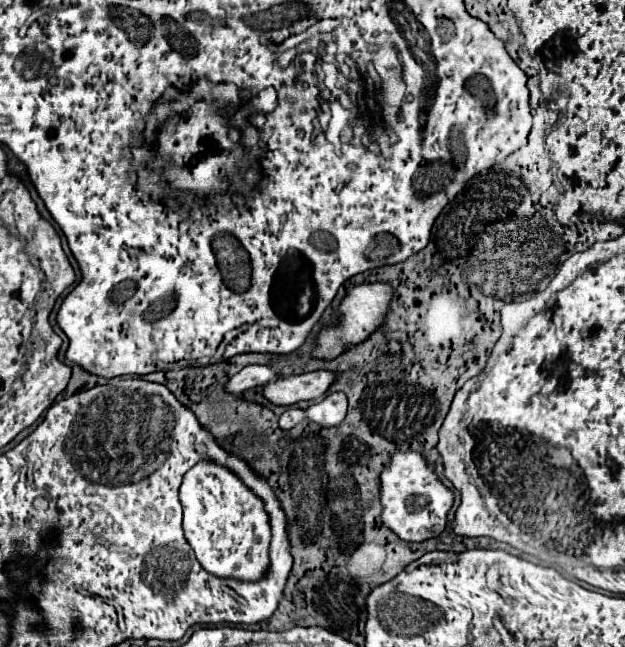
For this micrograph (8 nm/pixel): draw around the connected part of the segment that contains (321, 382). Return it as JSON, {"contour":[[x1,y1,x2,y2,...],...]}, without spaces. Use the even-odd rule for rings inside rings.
{"contour":[[327,370,305,372,305,374,281,378,277,382,267,382,261,390,261,396,275,406,295,406,299,402,313,400,325,394,333,380,335,374]]}

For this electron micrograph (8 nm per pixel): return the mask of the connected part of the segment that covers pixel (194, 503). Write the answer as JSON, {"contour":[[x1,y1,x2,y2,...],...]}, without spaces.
{"contour":[[201,460,183,478,179,488,183,532,199,564,221,578,259,580,267,572,269,522,261,500,227,468]]}

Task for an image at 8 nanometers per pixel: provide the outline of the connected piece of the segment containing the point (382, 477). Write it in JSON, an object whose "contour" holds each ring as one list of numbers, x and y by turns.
{"contour":[[395,452,391,462,383,464,379,474,379,504,381,522,401,540,423,542,439,536,445,530,447,514,453,506,453,492,443,486,433,468,429,468,421,452]]}

